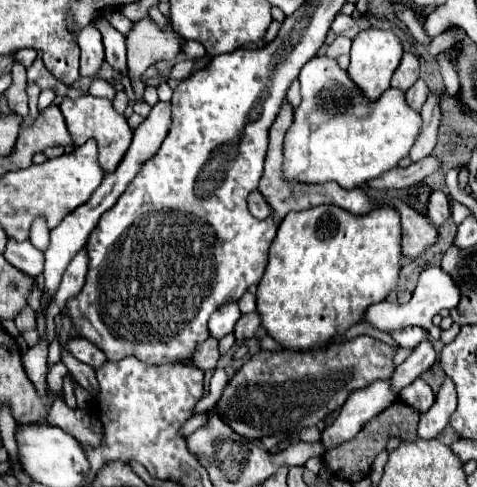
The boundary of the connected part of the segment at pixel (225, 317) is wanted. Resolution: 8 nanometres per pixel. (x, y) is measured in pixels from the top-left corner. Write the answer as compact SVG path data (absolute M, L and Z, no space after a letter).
M229 303L229 305L223 305L221 309L217 309L213 313L213 317L209 319L209 333L211 333L211 337L221 339L221 337L233 333L233 327L235 327L239 317L241 317L241 313L239 313L237 303Z

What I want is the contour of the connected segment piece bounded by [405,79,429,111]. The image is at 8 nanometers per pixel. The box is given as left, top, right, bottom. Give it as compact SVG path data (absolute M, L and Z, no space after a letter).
M419 79L419 81L417 81L417 85L413 85L413 87L405 93L405 101L409 101L411 109L421 111L421 105L425 103L427 95L429 95L429 89L427 89L427 85Z

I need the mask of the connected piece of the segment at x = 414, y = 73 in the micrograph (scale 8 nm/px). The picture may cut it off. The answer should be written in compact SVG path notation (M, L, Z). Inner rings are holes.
M405 53L403 59L401 59L401 65L393 73L391 87L401 89L401 91L407 91L417 79L419 79L419 61L417 61L415 55Z

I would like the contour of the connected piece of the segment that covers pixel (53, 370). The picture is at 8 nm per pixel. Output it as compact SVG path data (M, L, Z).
M57 361L55 365L51 365L49 373L47 373L47 385L49 385L49 389L61 391L65 375L67 375L67 369L65 369L65 365L61 365L61 361Z

